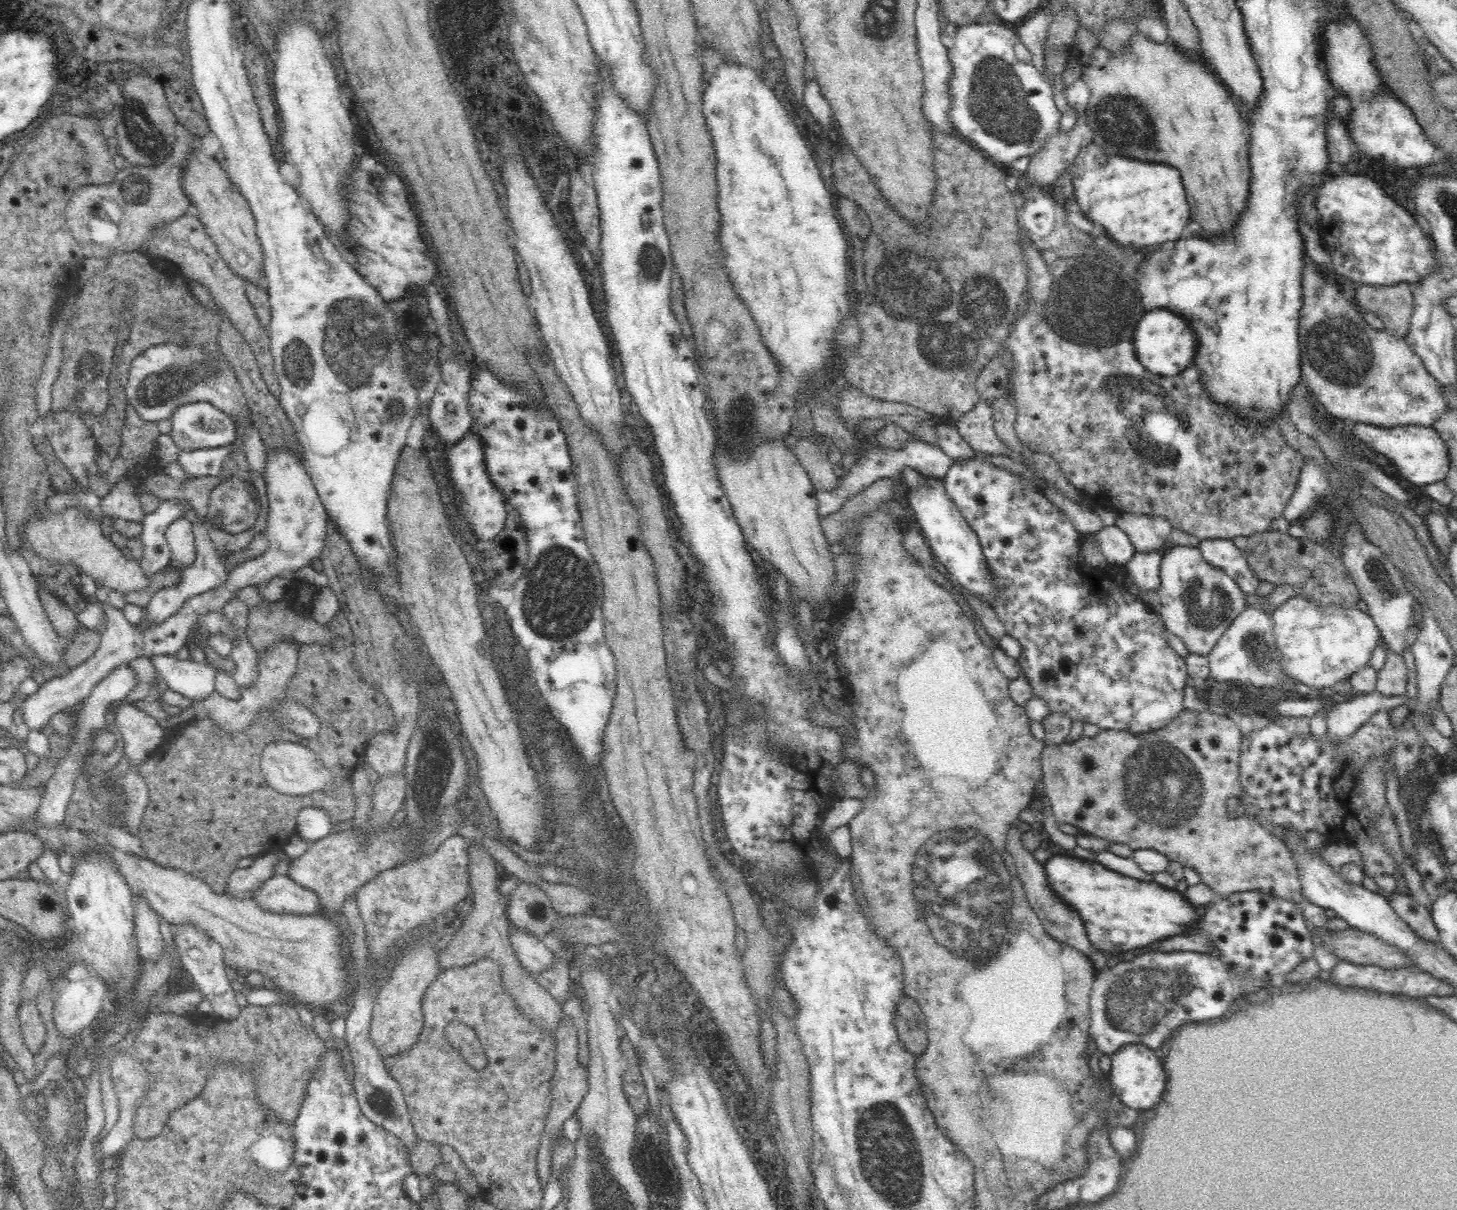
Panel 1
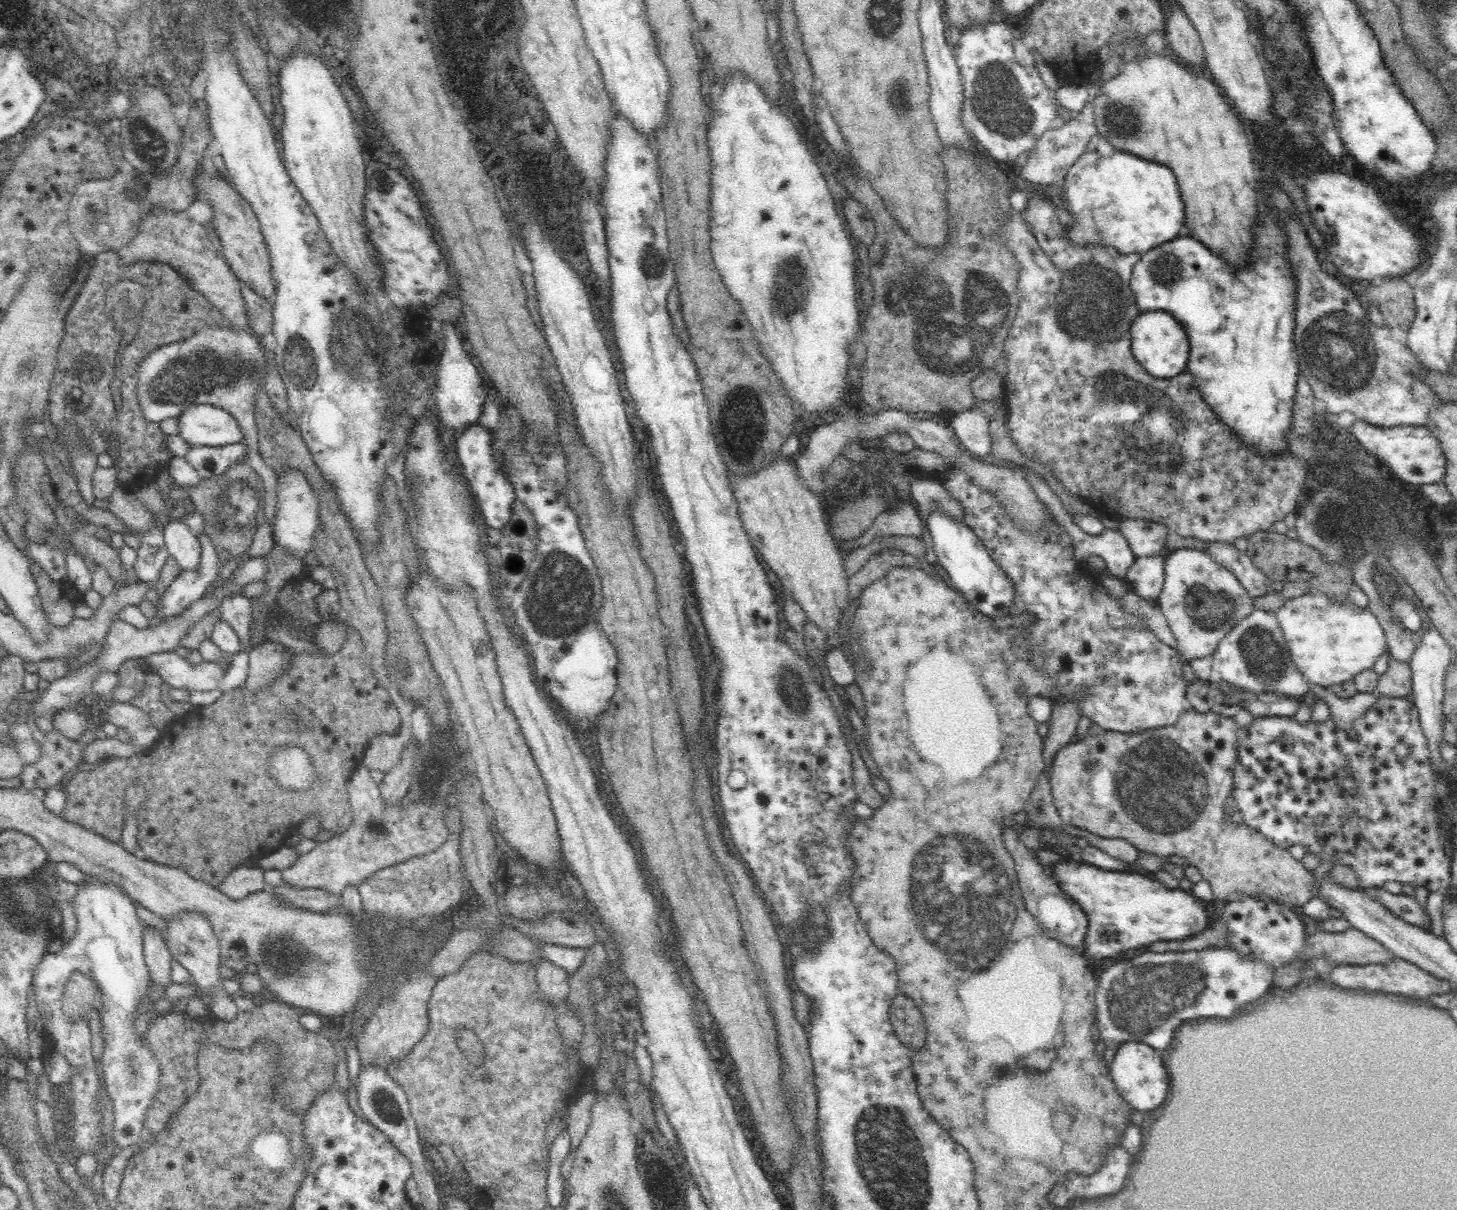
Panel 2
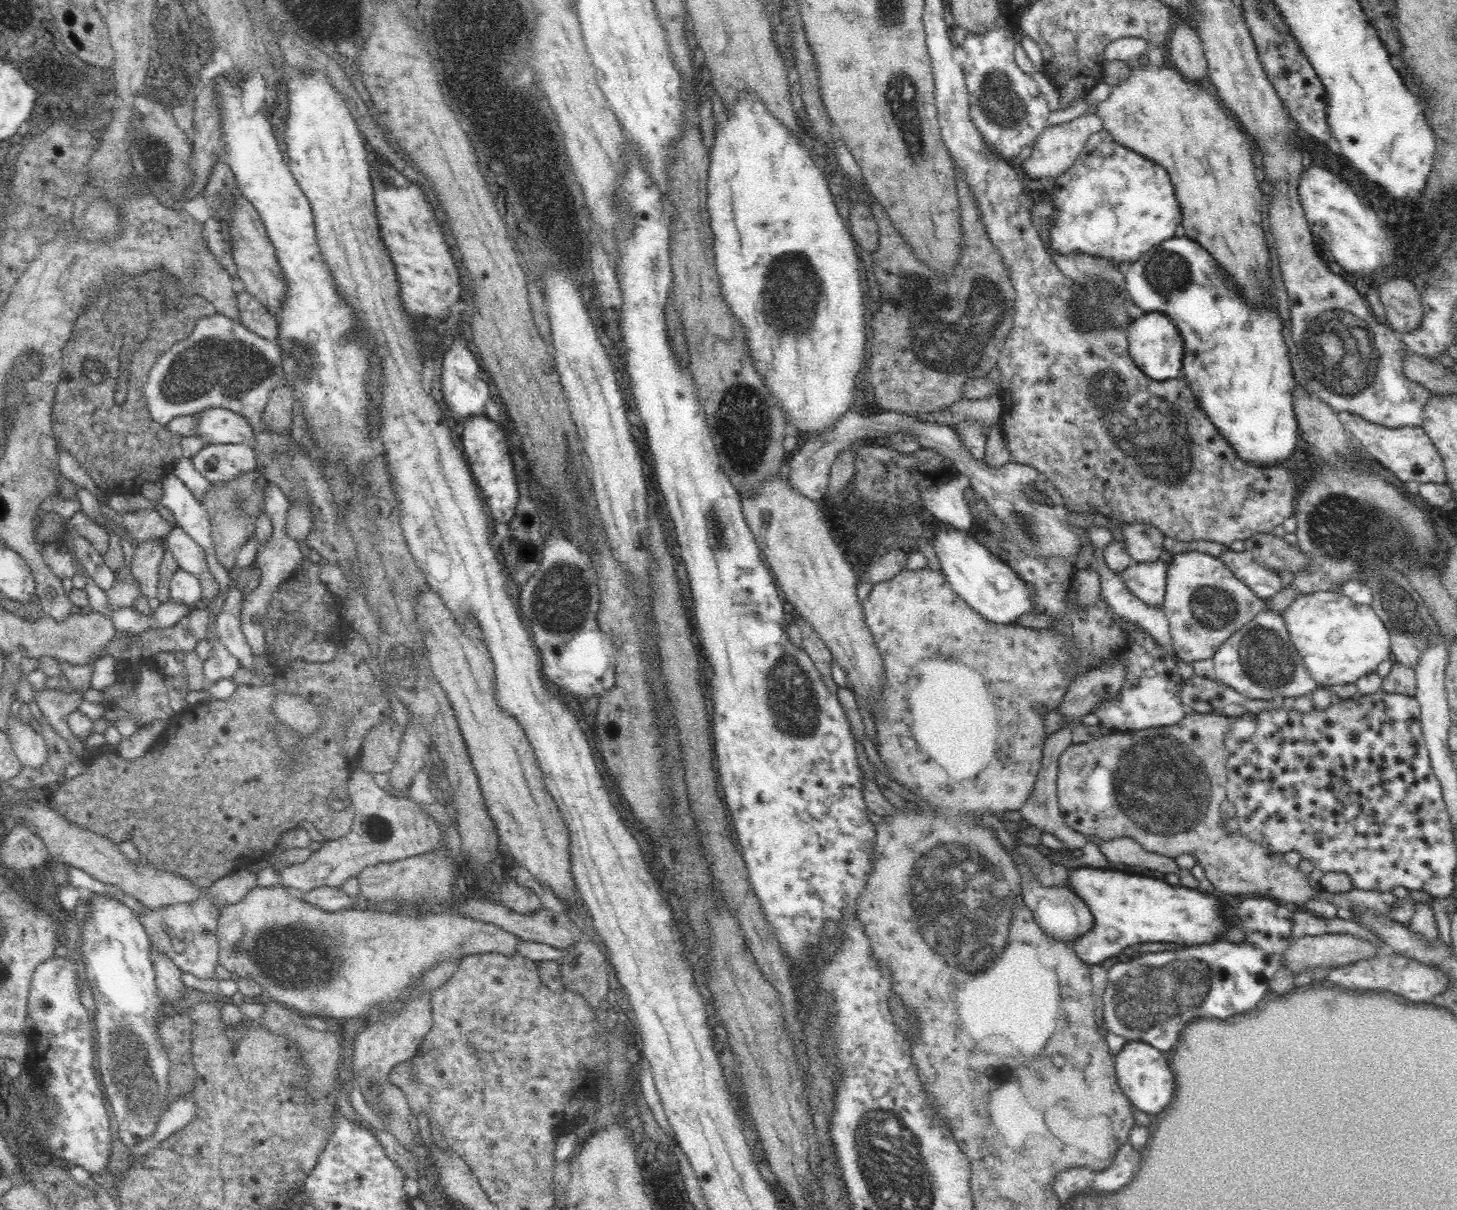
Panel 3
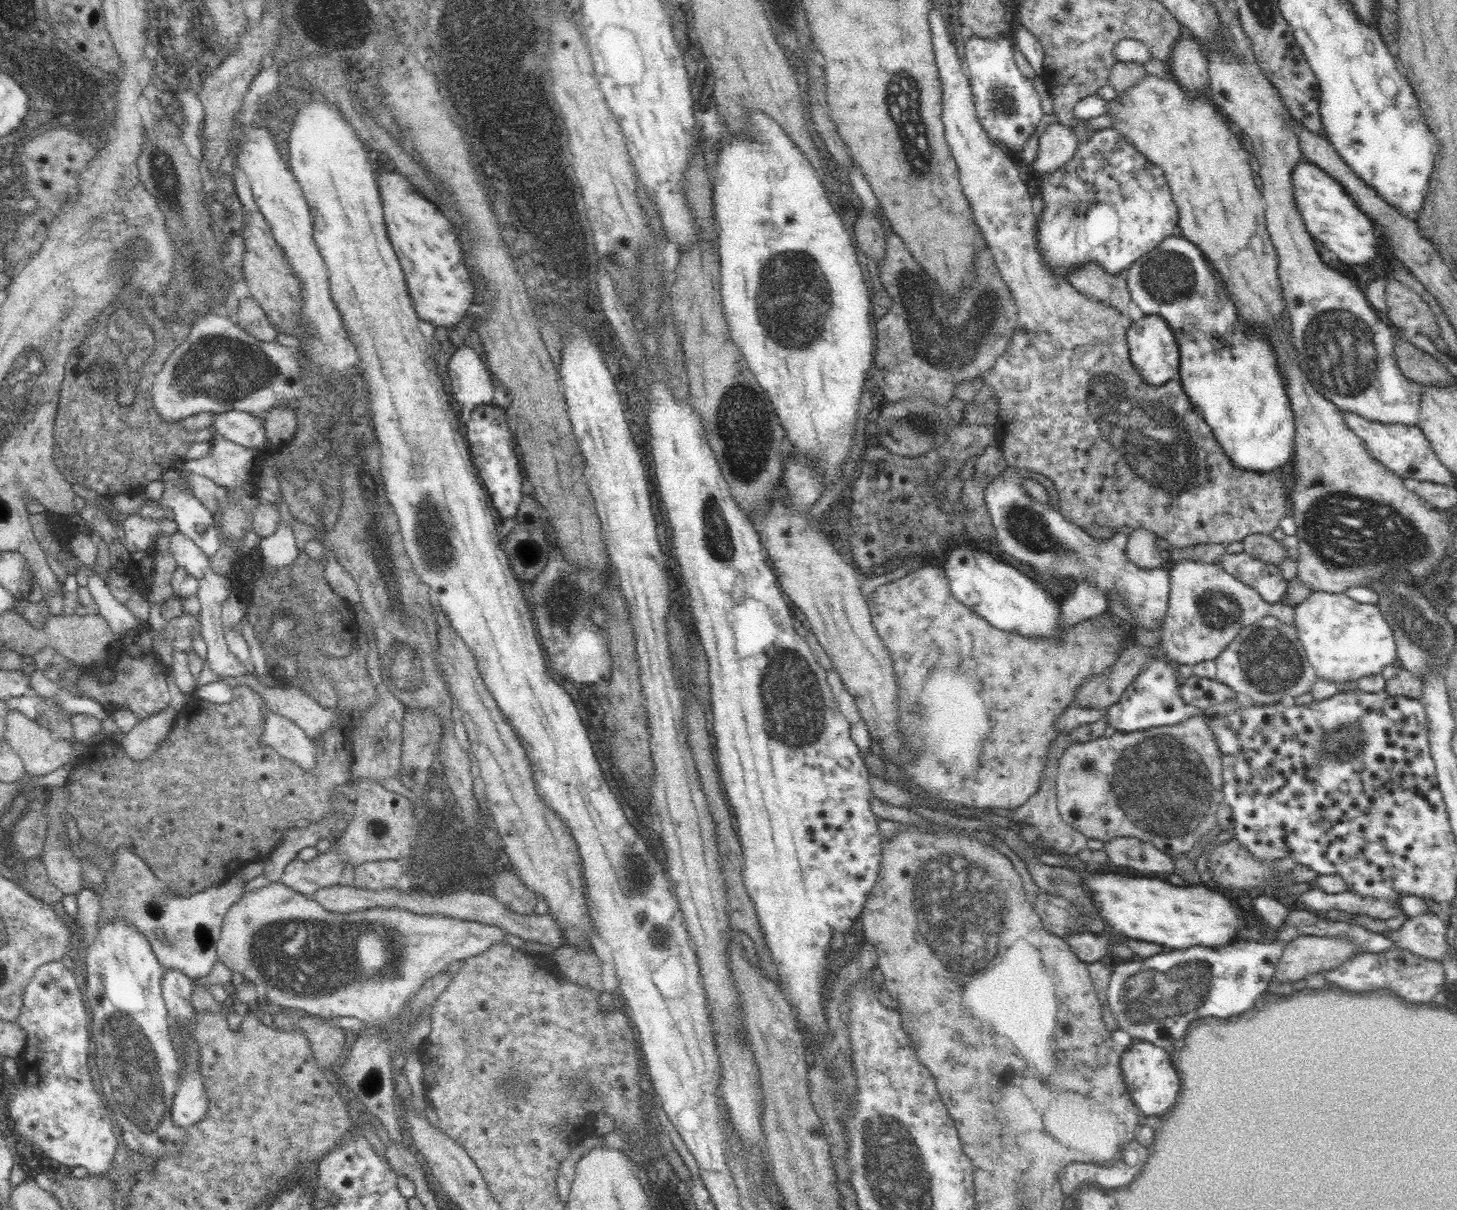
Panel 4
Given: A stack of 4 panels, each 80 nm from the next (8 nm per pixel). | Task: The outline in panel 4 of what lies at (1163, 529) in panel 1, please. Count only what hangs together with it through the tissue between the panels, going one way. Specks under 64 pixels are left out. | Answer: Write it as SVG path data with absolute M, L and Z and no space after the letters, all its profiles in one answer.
M1135 528L1127 538L1126 554L1133 564L1143 570L1154 570L1162 566L1160 548L1156 545L1157 536L1150 530Z

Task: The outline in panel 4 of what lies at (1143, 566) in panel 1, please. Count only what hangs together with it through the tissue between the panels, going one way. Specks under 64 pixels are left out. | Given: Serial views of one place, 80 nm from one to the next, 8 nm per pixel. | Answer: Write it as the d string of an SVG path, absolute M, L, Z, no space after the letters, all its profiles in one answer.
M1006 467L1004 469L1003 473L1000 473L997 477L994 477L986 486L984 489L984 500L986 501L989 515L991 516L992 524L994 525L996 536L997 536L997 544L998 548L1002 550L1003 552L1006 552L1010 556L1013 556L1016 558L1017 561L1023 562L1024 564L1027 564L1028 566L1033 567L1036 571L1042 574L1047 574L1047 576L1053 576L1058 578L1069 578L1071 580L1074 580L1077 582L1082 582L1082 580L1088 580L1089 582L1093 582L1095 585L1095 588L1098 588L1102 595L1107 598L1107 602L1112 602L1114 598L1124 598L1125 604L1128 606L1128 611L1134 615L1134 619L1136 619L1137 626L1139 627L1145 627L1150 632L1158 631L1160 627L1163 626L1163 618L1166 615L1166 612L1168 612L1168 600L1170 596L1170 574L1169 570L1166 568L1154 568L1154 570L1143 570L1143 568L1140 568L1136 566L1136 564L1133 564L1130 559L1127 557L1126 554L1126 545L1127 545L1127 535L1124 533L1121 533L1121 531L1118 531L1114 533L1113 537L1110 539L1106 539L1106 542L1099 541L1096 538L1088 535L1085 531L1083 531L1083 528L1074 524L1072 521L1069 521L1060 510L1054 510L1054 508L1050 507L1048 505L1049 502L1049 495L1045 487L1043 487L1036 479L1028 478L1023 479L1020 477L1020 471L1016 467Z

